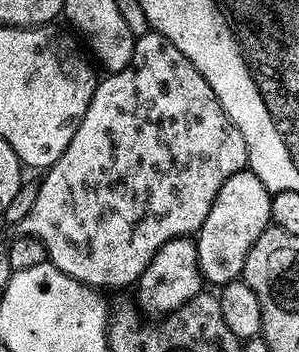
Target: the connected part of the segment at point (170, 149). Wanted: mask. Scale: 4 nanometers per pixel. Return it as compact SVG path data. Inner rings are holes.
M150 32L138 39L135 44L135 54L131 58L131 65L125 67L123 70L117 70L106 75L107 79L100 81L95 87L95 95L93 100L89 104L89 108L85 112L85 116L81 120L81 124L77 128L75 133L75 141L71 143L69 148L65 148L63 155L54 162L51 167L46 171L47 176L43 182L38 185L39 192L37 194L37 200L33 204L31 211L23 217L20 222L17 223L17 230L19 234L32 234L35 238L39 238L45 244L47 249L47 256L52 266L56 266L61 272L65 272L70 278L75 278L79 282L84 283L92 288L100 288L99 286L127 286L130 284L138 283L139 278L147 271L148 264L153 260L153 256L157 253L161 247L169 240L174 238L181 238L184 236L194 235L205 224L205 216L209 216L209 208L213 208L213 200L217 200L217 192L221 192L221 184L225 184L225 180L229 180L229 176L233 176L239 170L244 169L248 165L247 160L247 140L242 131L238 129L235 122L232 121L230 115L227 114L227 109L219 102L218 95L215 94L215 89L207 82L207 77L192 63L189 61L182 51L178 49L170 40L158 32ZM111 134L115 134L115 142L110 142ZM111 214L115 217L115 234L111 231ZM115 238L115 258L111 258L111 241Z

